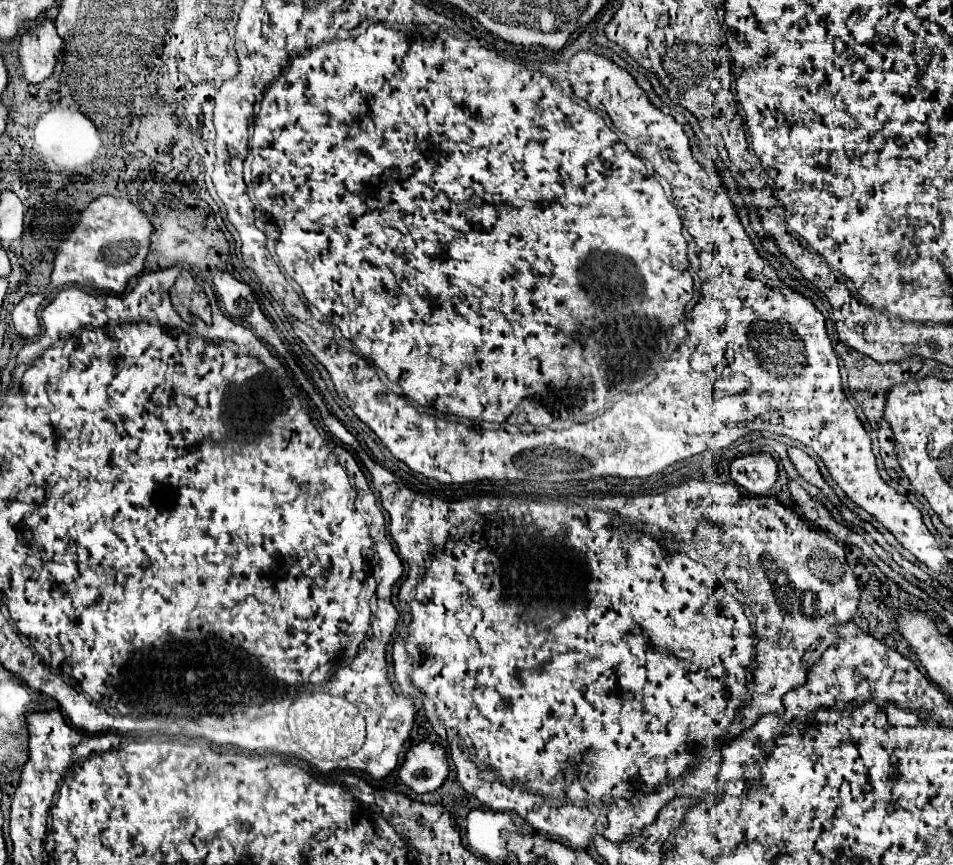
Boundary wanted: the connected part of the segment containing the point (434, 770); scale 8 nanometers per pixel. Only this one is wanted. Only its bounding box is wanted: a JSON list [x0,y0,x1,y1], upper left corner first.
[398,741,450,793]

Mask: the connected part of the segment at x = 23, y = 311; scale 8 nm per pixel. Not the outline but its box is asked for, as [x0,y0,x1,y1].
[12,291,48,337]

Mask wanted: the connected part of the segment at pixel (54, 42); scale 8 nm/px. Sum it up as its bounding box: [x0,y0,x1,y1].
[18,21,62,83]

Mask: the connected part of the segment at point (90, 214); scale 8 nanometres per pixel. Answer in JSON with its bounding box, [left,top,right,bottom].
[48,195,154,293]

